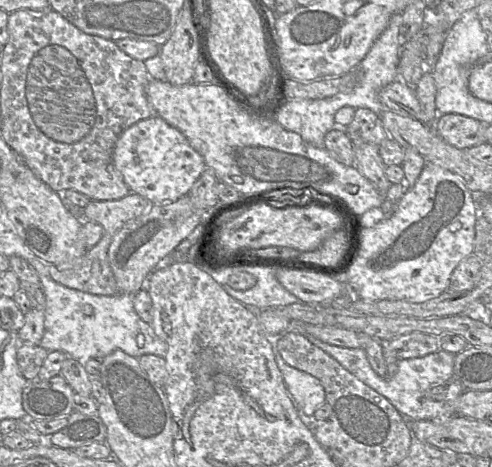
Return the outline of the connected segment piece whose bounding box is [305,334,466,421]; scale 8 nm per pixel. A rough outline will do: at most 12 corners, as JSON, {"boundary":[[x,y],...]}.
{"boundary":[[305,336],[408,421],[454,414],[454,354],[401,359],[389,379],[365,349]]}

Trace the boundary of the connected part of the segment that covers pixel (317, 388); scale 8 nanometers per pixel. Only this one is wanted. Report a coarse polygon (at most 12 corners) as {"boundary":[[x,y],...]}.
{"boundary":[[274,355],[296,408],[307,421],[326,401],[316,377]]}

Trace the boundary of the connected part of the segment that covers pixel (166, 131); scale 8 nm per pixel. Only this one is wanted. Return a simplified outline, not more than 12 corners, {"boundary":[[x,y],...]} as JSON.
{"boundary":[[156,114],[121,133],[113,162],[153,204],[187,195],[206,168]]}

